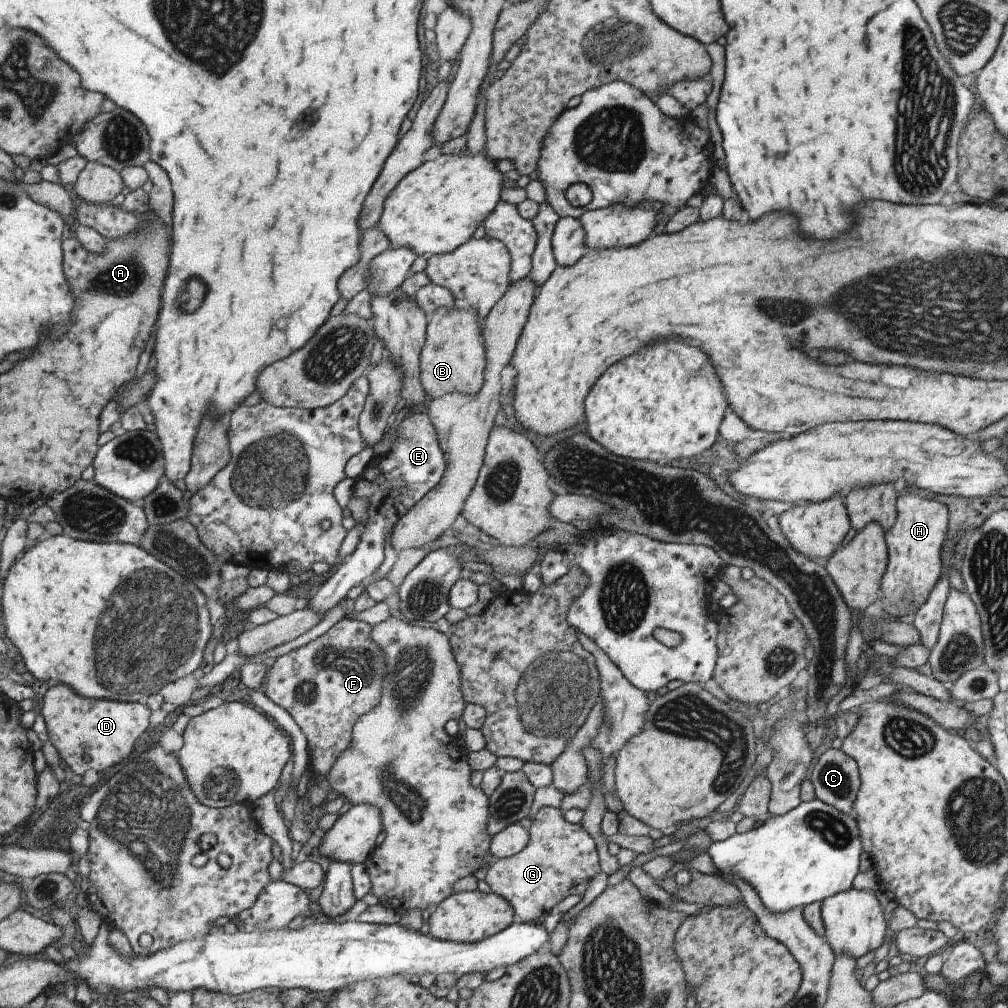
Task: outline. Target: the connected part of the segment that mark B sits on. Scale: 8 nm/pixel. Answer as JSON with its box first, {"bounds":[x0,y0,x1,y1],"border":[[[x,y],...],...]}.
{"bounds":[418,309,485,400],"border":[[[455,309],[447,312],[436,310],[426,321],[424,343],[418,356],[418,383],[430,400],[441,398],[445,393],[474,395],[483,382],[485,362],[482,326],[476,322],[474,309]]]}

